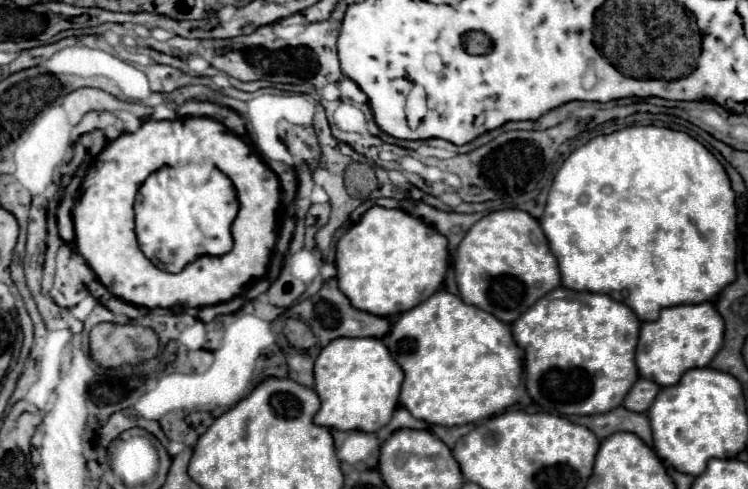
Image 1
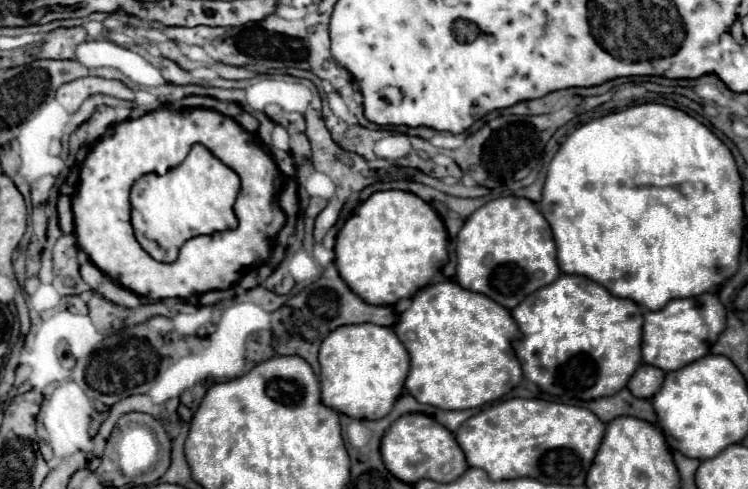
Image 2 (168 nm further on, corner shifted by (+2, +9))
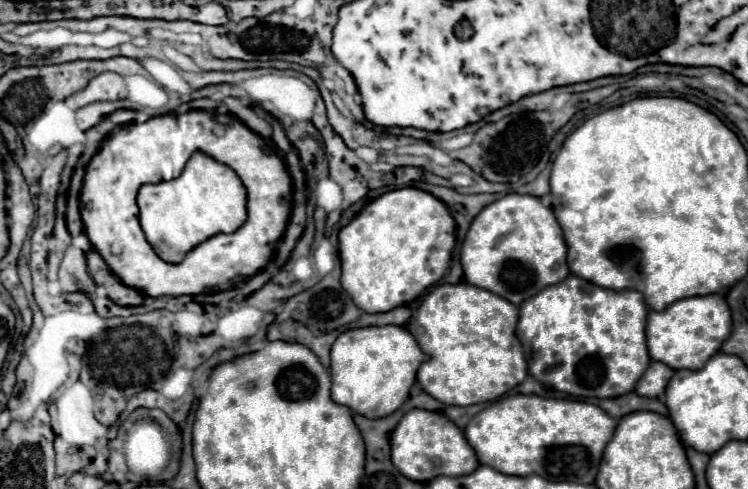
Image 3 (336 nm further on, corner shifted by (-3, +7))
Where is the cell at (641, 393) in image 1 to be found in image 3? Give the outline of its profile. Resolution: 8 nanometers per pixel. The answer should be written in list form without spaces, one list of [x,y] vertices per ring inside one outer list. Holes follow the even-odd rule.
[[[650,362],[648,370],[636,384],[636,392],[640,396],[648,396],[648,398],[662,398],[672,374],[674,374],[674,370],[670,366],[664,366],[662,362]]]

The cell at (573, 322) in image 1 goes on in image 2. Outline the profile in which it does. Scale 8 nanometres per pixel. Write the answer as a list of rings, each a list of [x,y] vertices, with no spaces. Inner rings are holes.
[[[561,274],[549,286],[543,286],[527,296],[519,306],[511,310],[511,314],[521,332],[521,340],[515,340],[513,348],[521,360],[523,376],[535,382],[547,394],[577,400],[613,396],[627,386],[631,374],[641,364],[641,308],[633,300],[623,300],[609,294],[601,284],[585,276]]]

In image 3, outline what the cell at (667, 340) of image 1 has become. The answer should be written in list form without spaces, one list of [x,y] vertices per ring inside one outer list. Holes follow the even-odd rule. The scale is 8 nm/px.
[[[708,294],[696,298],[684,298],[670,304],[662,312],[650,312],[646,326],[648,354],[652,360],[664,362],[672,370],[700,370],[710,356],[714,356],[722,342],[730,336],[732,318],[724,296]]]

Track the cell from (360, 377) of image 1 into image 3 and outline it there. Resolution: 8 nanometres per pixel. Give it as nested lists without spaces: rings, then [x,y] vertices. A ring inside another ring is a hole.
[[[368,326],[342,332],[330,352],[332,400],[366,418],[392,414],[408,398],[416,370],[426,360],[412,334],[402,326]]]

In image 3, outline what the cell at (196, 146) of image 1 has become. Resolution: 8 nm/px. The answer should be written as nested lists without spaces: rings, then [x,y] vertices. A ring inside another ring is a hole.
[[[190,110],[186,114],[164,114],[164,116],[154,116],[146,120],[144,124],[128,124],[112,132],[102,148],[92,156],[90,164],[86,168],[84,176],[84,186],[80,194],[80,216],[84,222],[86,236],[90,238],[92,246],[96,252],[104,258],[108,268],[126,284],[136,290],[140,290],[146,296],[160,298],[160,296],[198,296],[206,292],[222,292],[230,290],[238,282],[254,276],[256,272],[264,270],[266,264],[270,262],[276,242],[282,238],[286,230],[286,222],[290,216],[290,202],[292,202],[292,184],[290,184],[290,174],[284,166],[284,160],[278,156],[278,152],[266,152],[266,142],[262,136],[252,132],[248,126],[240,124],[232,116],[220,116],[220,114],[210,114],[206,110]],[[218,124],[224,126],[224,132],[218,134],[216,128]],[[202,150],[208,156],[216,158],[218,162],[230,166],[240,180],[244,182],[248,190],[248,220],[244,226],[240,226],[234,234],[216,234],[202,244],[194,246],[186,258],[180,264],[168,264],[156,256],[152,246],[146,242],[144,232],[138,224],[138,206],[136,206],[136,194],[138,188],[146,182],[162,182],[162,180],[172,180],[178,178],[184,172],[184,166],[188,158],[196,152]]]

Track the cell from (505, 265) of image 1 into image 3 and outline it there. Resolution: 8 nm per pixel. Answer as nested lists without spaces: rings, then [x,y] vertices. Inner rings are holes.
[[[506,194],[488,204],[472,220],[462,244],[460,264],[468,284],[494,292],[516,306],[536,296],[546,286],[560,284],[570,274],[566,244],[556,216],[540,198],[522,194]]]

